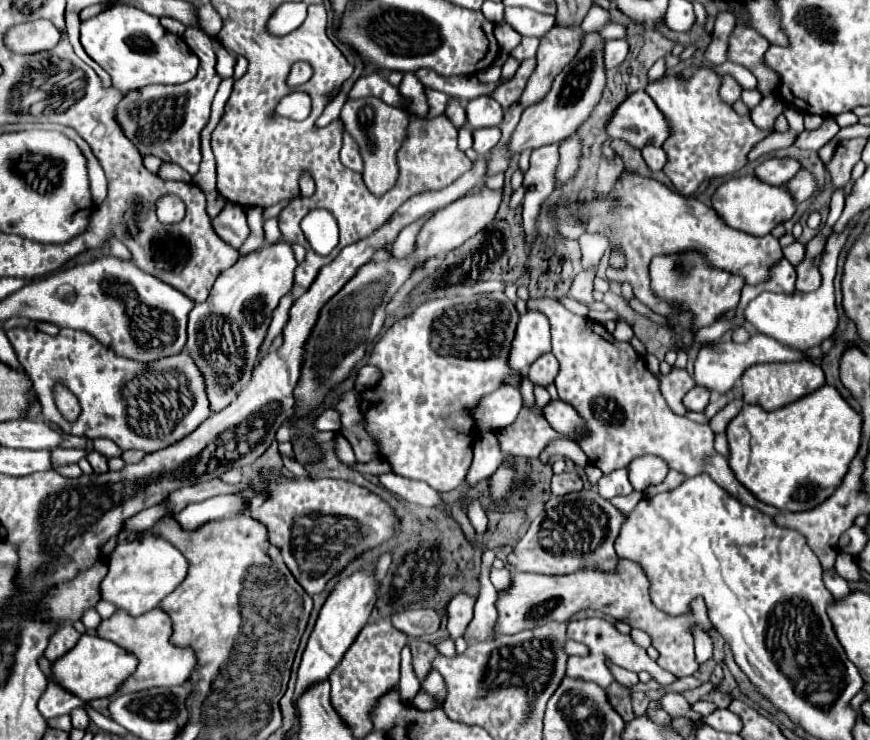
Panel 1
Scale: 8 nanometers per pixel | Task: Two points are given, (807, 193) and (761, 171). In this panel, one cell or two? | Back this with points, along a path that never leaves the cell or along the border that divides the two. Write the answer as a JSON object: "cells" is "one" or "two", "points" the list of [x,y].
{"cells":"two","points":[[785,186],[789,181],[792,181],[795,178],[795,175],[797,175],[797,173],[799,173],[799,171],[801,171],[802,169]]}

